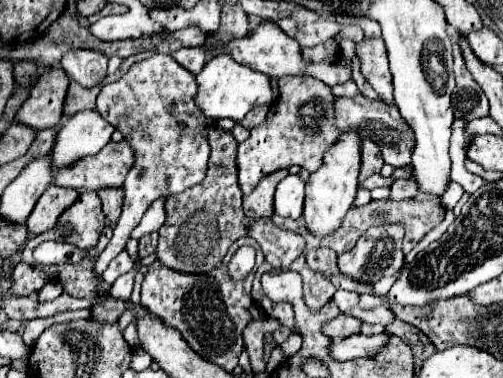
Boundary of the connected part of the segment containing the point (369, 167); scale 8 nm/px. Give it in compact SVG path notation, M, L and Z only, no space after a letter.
M362 140L362 168L360 168L360 176L358 180L366 180L370 174L380 172L384 160L380 156L380 148L376 148L376 144L372 144L372 140Z

